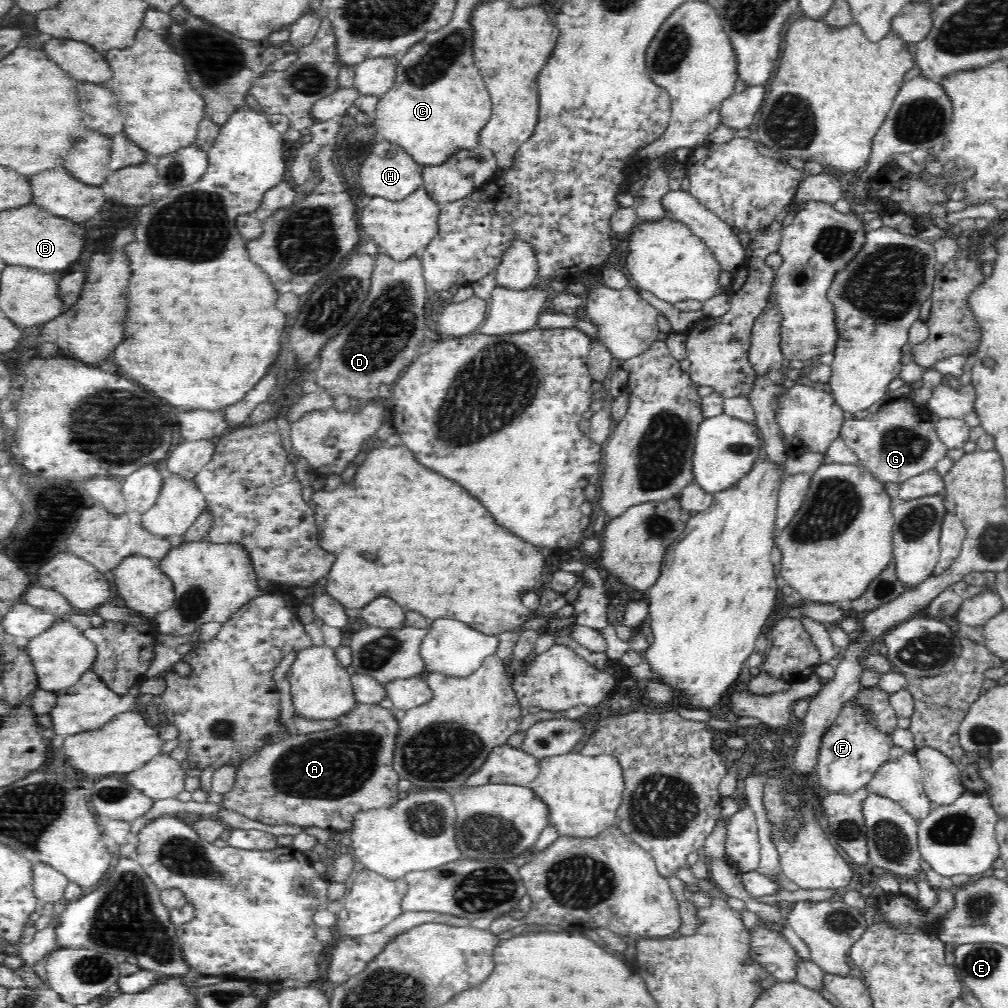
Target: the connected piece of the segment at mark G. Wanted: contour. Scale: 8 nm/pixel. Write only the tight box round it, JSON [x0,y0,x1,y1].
[838,397,948,483]

